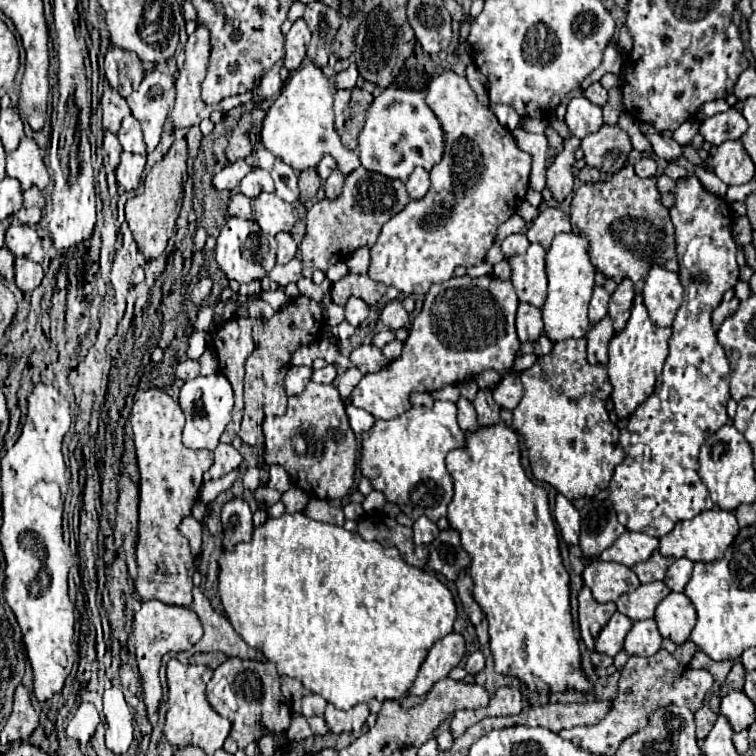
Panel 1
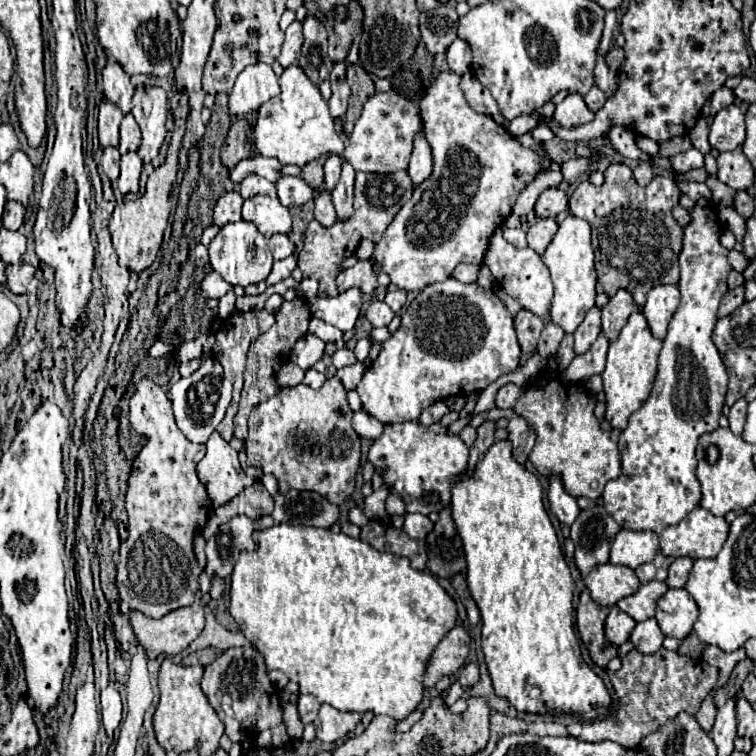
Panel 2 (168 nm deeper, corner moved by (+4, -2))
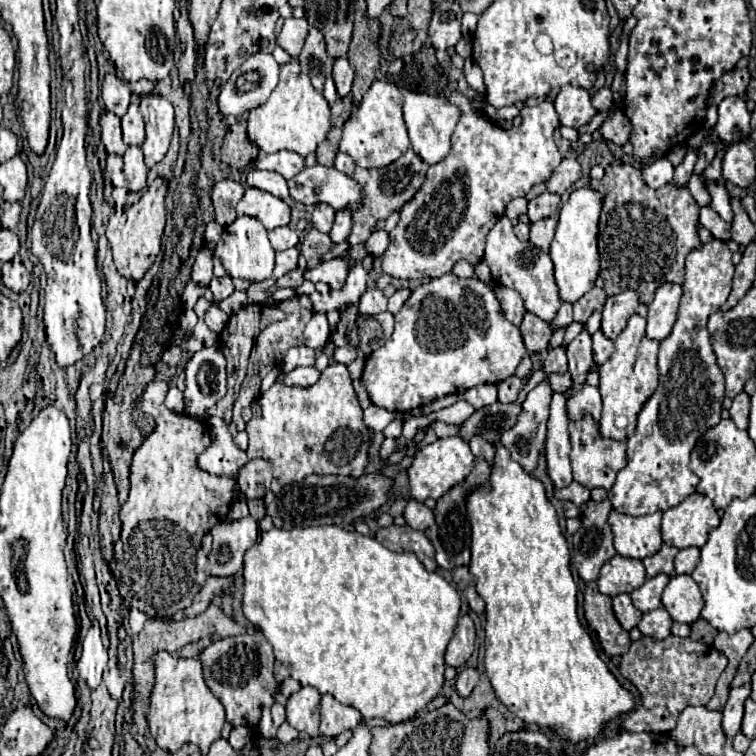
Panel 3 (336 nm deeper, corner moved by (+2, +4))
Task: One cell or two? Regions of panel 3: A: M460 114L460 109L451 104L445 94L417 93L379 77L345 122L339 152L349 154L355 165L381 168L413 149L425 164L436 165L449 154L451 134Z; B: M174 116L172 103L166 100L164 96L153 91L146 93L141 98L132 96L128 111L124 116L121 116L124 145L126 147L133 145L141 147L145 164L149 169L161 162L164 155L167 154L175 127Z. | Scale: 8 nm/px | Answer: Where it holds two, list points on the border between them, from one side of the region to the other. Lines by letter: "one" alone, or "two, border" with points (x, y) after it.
A: two, border (401, 88), (400, 91), (403, 95), (402, 117), (411, 148)
B: two, border (139, 98), (138, 109), (144, 124), (144, 139), (141, 147)

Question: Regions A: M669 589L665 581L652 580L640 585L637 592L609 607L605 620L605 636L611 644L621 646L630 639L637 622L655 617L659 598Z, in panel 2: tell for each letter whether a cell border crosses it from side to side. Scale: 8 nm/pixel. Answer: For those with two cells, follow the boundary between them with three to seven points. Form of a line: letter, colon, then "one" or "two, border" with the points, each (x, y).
A: two, border (616, 605), (625, 611), (636, 623)

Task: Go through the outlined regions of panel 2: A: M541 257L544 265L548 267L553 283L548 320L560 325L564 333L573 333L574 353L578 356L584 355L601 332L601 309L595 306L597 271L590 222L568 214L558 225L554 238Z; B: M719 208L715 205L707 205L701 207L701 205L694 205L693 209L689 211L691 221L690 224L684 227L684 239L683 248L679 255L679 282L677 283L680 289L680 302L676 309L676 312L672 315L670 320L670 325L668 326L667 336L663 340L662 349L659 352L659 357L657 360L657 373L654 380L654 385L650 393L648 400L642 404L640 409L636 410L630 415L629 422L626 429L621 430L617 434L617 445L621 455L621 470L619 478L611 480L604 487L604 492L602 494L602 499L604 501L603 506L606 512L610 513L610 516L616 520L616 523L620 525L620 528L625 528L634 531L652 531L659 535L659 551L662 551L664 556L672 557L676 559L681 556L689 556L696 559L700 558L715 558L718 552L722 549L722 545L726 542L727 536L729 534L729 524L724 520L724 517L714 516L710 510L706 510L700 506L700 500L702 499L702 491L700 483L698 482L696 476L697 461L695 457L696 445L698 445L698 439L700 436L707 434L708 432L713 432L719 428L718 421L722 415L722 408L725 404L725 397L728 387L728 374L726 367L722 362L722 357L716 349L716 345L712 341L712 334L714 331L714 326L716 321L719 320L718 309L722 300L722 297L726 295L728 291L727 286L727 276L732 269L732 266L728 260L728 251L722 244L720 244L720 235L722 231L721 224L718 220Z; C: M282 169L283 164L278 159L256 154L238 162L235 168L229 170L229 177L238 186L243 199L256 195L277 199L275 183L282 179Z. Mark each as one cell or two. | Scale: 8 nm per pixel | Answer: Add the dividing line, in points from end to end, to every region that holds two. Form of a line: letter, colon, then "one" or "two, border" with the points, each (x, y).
A: two, border (594, 304), (586, 312), (583, 320), (573, 332)
B: two, border (699, 505), (696, 505), (676, 523), (667, 525), (658, 534)
C: two, border (274, 183), (265, 177), (253, 173), (248, 175), (238, 186)

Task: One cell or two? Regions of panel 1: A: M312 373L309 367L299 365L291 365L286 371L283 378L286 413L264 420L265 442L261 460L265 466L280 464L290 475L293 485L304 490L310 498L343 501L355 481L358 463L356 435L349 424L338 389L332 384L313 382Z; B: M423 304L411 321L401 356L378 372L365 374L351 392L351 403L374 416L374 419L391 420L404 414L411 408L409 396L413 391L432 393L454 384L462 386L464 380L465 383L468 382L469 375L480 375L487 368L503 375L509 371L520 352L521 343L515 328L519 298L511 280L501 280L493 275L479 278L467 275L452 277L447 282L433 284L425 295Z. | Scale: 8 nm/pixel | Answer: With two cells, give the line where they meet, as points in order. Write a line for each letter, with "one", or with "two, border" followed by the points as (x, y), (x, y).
A: two, border (310, 378), (299, 394), (287, 398)
B: one

